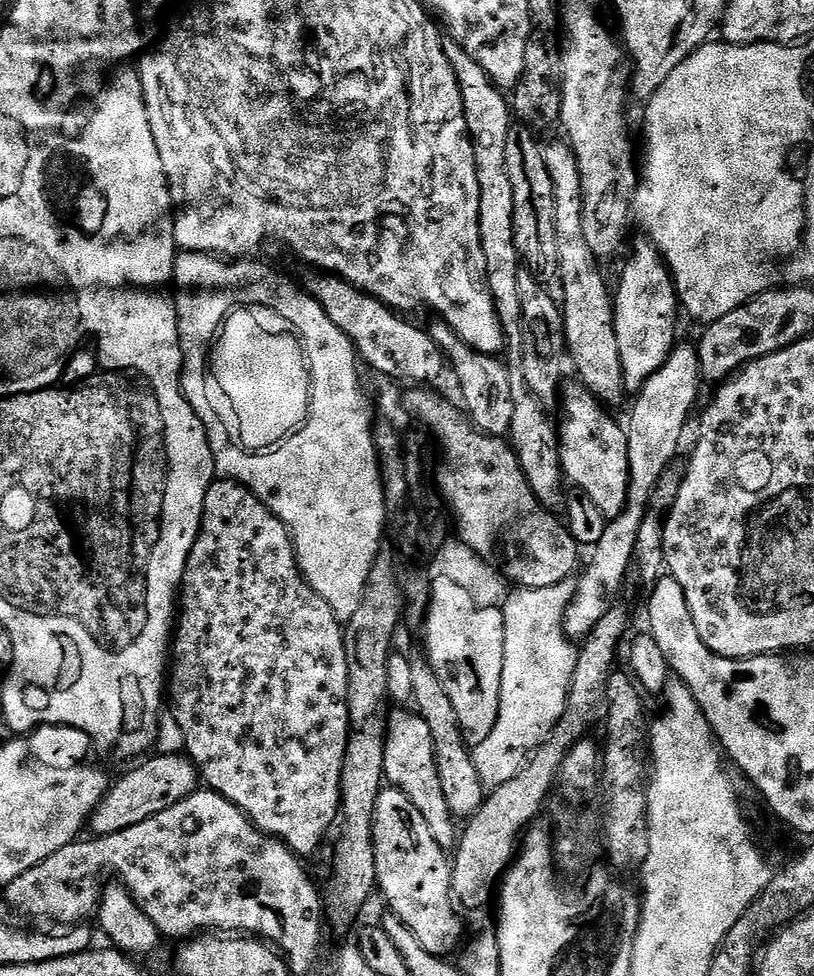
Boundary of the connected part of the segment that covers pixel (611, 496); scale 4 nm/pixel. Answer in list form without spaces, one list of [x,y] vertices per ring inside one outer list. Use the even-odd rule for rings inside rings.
[[[573,384],[573,388],[563,389],[564,421],[558,424],[564,475],[569,485],[584,492],[586,498],[594,502],[605,521],[615,520],[622,515],[628,501],[628,433],[621,421],[619,424],[608,413],[611,411],[583,384]]]

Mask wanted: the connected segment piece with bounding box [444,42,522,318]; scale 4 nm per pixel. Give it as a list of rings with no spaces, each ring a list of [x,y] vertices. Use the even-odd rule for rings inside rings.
[[[455,42],[445,43],[444,52],[452,64],[456,81],[462,94],[462,106],[466,114],[468,137],[474,150],[474,166],[478,174],[478,230],[484,255],[488,293],[501,318],[519,317],[518,274],[522,270],[520,255],[516,252],[516,227],[514,226],[514,186],[506,166],[506,134],[514,123],[510,100],[472,57]]]

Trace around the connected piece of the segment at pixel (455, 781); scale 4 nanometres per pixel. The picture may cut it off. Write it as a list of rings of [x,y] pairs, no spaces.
[[[427,659],[412,660],[412,681],[414,694],[410,704],[415,715],[422,717],[426,726],[430,726],[430,738],[434,738],[438,778],[442,778],[442,794],[446,794],[446,806],[450,806],[453,817],[467,818],[480,809],[486,795],[486,787],[475,770],[473,749],[464,738],[464,731],[458,722],[458,713],[454,710],[454,702],[450,702],[446,690],[438,682],[438,674],[434,674]]]

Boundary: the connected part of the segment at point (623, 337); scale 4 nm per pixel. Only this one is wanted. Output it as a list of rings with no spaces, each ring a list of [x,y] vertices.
[[[641,238],[632,244],[632,253],[620,272],[620,285],[614,288],[614,334],[622,358],[624,386],[638,390],[656,373],[678,343],[676,312],[678,297],[672,274],[655,244]]]

